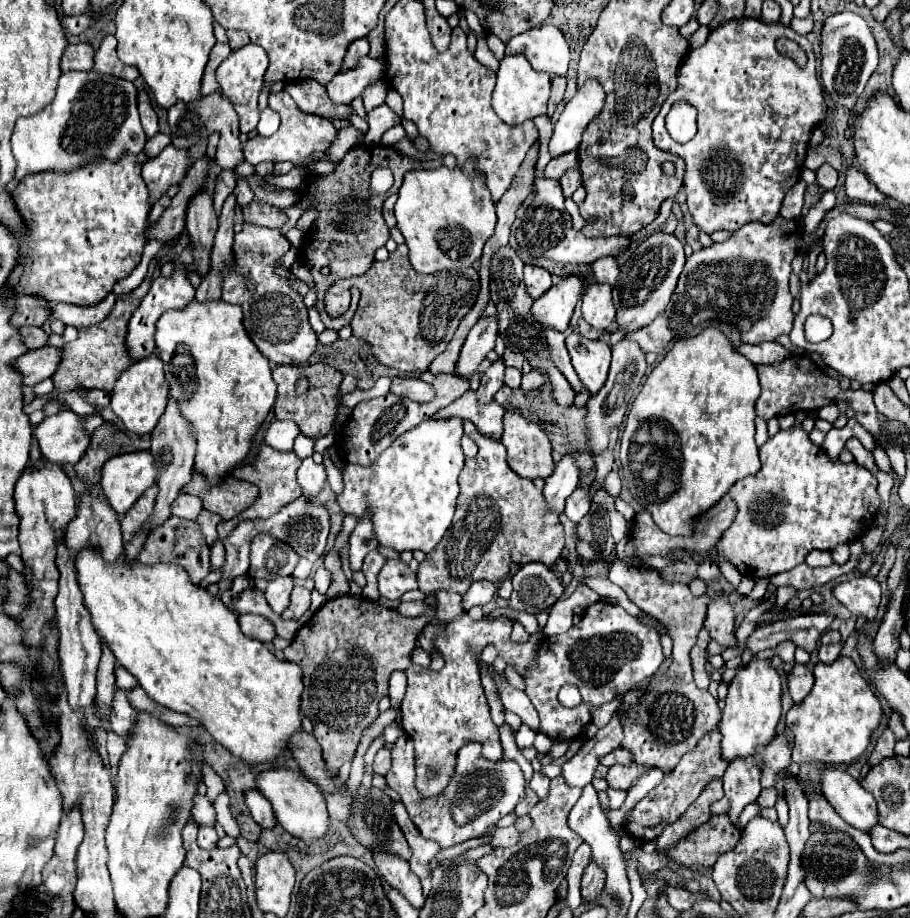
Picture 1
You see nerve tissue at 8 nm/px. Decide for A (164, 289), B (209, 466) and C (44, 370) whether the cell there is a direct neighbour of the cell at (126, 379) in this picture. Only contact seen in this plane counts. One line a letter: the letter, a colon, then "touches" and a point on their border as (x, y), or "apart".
A: touches (142, 358)
B: touches (164, 373)
C: apart

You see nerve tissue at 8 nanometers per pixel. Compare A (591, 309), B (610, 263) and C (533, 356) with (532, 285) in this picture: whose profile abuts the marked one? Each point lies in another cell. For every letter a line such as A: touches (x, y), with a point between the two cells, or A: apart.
A: apart
B: apart
C: touches (525, 285)

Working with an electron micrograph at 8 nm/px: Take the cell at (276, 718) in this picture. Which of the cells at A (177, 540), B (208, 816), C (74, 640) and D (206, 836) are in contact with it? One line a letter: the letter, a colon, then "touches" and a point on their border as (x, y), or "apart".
A: touches (173, 564)
B: apart
C: touches (84, 602)
D: apart

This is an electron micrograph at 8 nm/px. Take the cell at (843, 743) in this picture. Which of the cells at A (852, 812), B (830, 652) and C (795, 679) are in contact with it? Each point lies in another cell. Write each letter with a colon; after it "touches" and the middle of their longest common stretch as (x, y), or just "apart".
A: touches (833, 766)
B: touches (829, 663)
C: touches (810, 690)

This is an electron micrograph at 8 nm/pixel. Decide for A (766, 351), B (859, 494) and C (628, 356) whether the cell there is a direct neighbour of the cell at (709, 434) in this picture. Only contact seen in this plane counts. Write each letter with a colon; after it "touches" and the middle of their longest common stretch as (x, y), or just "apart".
A: touches (744, 356)
B: touches (752, 474)
C: touches (632, 400)

